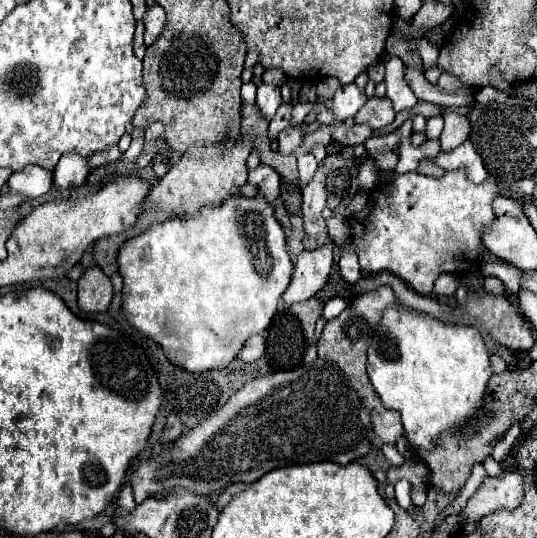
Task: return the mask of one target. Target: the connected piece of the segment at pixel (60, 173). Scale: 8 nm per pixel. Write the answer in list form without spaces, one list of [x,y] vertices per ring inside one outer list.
[[[67,153],[65,157],[61,157],[61,161],[53,171],[53,183],[55,187],[61,187],[61,189],[79,187],[85,183],[87,175],[89,175],[87,161],[83,157],[75,157],[73,153]]]

